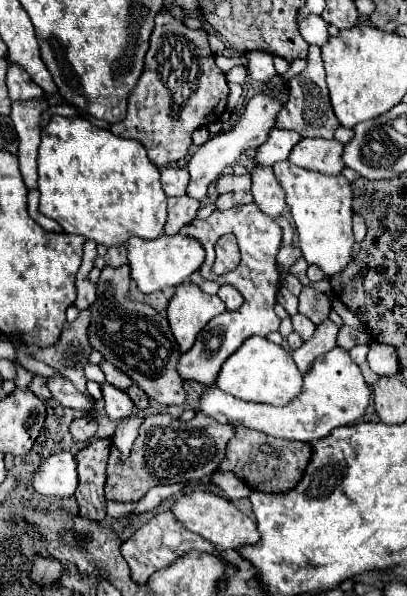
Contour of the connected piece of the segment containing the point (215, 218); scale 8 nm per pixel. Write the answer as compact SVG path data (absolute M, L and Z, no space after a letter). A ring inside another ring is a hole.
M247 204L247 206L229 208L229 210L217 210L205 220L195 218L185 228L185 234L199 240L207 252L205 262L199 270L201 276L205 280L219 282L220 285L235 286L241 292L241 296L245 298L245 302L239 310L223 312L223 314L215 316L213 320L209 320L209 324L199 332L193 348L189 352L181 354L181 358L179 358L177 372L183 380L195 380L203 386L213 386L223 362L249 336L267 336L279 328L281 320L273 312L273 306L275 306L275 298L279 292L279 278L281 278L277 262L275 262L275 256L281 248L281 226L273 218L269 218L267 214L261 214L255 204ZM225 234L235 234L235 238L239 242L239 250L241 250L241 264L233 272L217 276L211 272L211 266L215 262L215 244Z

